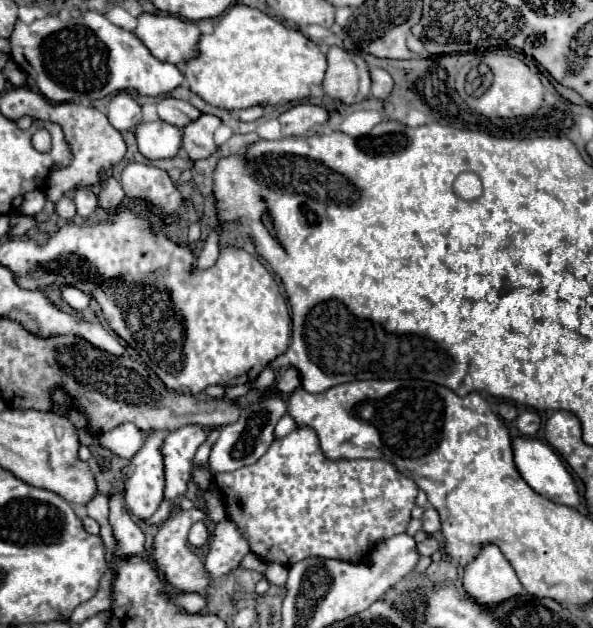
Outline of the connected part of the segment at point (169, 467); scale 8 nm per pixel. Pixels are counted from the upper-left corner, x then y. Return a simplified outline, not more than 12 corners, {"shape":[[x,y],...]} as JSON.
{"shape":[[184,425],[164,441],[166,499],[144,519],[160,525],[186,493],[196,449],[206,441],[200,425]]}

